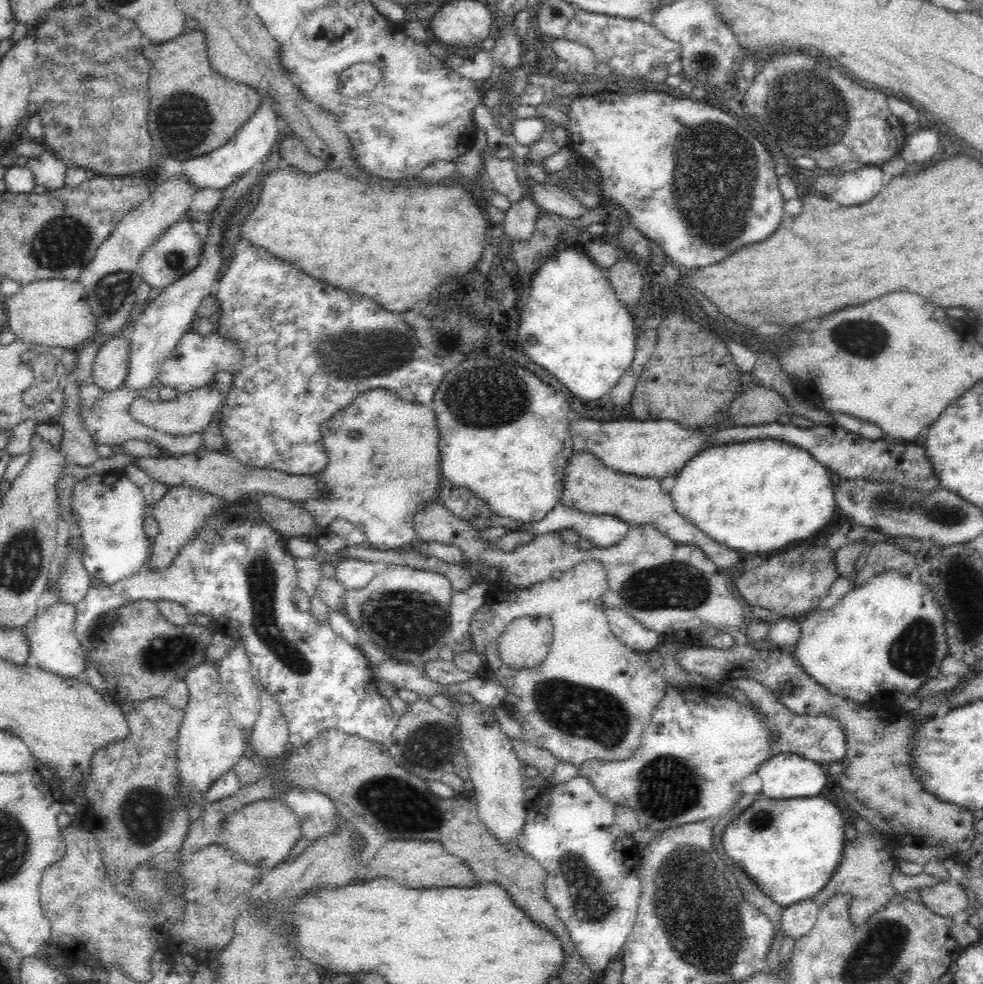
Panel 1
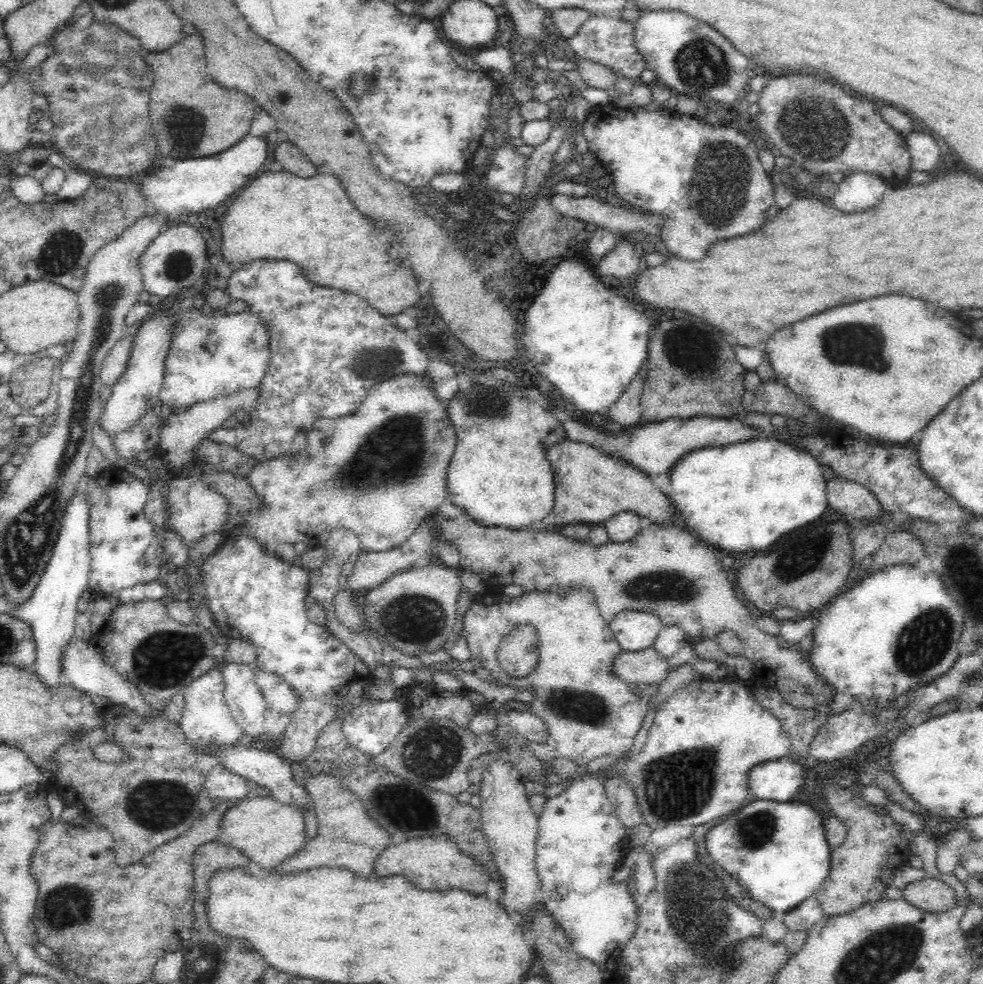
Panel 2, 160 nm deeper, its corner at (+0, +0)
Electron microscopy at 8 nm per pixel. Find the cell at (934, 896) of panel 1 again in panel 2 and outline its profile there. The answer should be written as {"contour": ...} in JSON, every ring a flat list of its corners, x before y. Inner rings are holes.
{"contour":[[926,878,912,882,902,890,902,898,916,908,928,912,942,912,956,904,956,892,944,881]]}

